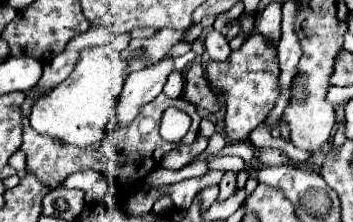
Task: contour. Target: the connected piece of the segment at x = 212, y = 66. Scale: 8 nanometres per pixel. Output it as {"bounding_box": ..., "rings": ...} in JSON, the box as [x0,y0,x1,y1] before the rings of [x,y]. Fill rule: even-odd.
{"bounding_box":[207,33,279,143],"rings":[[[253,33],[239,51],[233,51],[229,61],[215,63],[211,61],[207,67],[207,79],[213,85],[213,89],[221,95],[225,101],[227,113],[225,113],[225,133],[231,139],[231,143],[247,141],[249,133],[259,127],[267,113],[273,109],[277,97],[279,97],[279,63],[277,63],[277,51],[271,43],[265,41],[265,37]]]}

